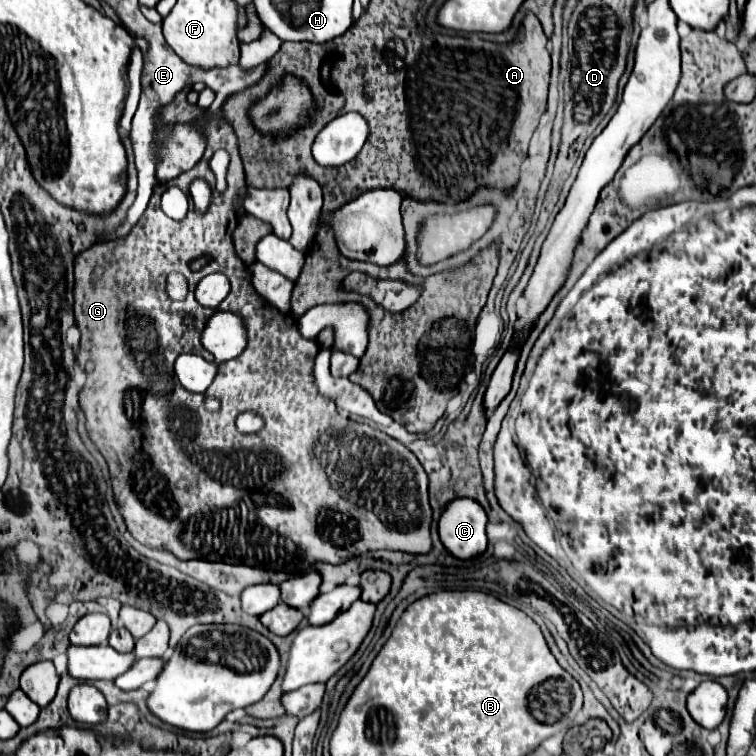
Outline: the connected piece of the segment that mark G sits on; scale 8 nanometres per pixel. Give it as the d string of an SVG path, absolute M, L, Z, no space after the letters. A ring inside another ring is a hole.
M213 125L207 129L207 137L207 149L201 161L191 171L155 187L155 195L151 197L147 211L129 235L91 247L75 259L75 321L81 331L81 359L87 359L87 381L79 393L79 405L85 413L87 435L109 465L115 503L129 533L143 545L171 549L171 553L179 559L219 559L223 563L283 571L291 577L309 573L309 565L315 565L317 561L337 565L343 563L343 559L365 551L391 549L405 553L429 553L433 549L429 479L411 449L379 429L375 437L369 437L369 443L353 443L353 455L363 455L363 465L367 465L367 461L377 461L371 459L373 455L383 457L379 473L383 479L391 479L391 511L383 511L383 515L347 499L329 481L323 463L315 457L317 443L321 435L331 429L329 419L333 417L333 403L323 399L311 383L311 367L319 347L313 339L303 339L297 333L295 319L291 321L289 313L281 313L255 291L249 279L249 269L237 257L231 237L237 227L233 197L237 193L243 197L245 191L237 135L227 125ZM217 149L227 149L231 153L227 171L229 187L225 193L215 191L215 175L209 169L209 159ZM197 177L203 177L213 187L213 203L209 211L205 215L197 215L193 203L189 201L189 213L185 219L169 219L159 205L161 193L165 187L175 185L189 195L189 183ZM201 257L207 257L209 261L199 271L193 271L191 263ZM169 273L181 273L189 281L189 293L183 301L169 299L165 289ZM209 273L223 273L231 281L229 297L225 297L225 301L215 309L201 307L195 301L195 287ZM215 311L237 313L243 319L247 347L239 357L219 363L215 379L205 391L221 399L221 411L211 415L203 409L203 395L191 393L179 383L173 363L181 353L197 353L203 359L213 361L213 355L201 343L201 331ZM245 411L253 411L263 417L265 425L261 431L237 431L235 421Z

